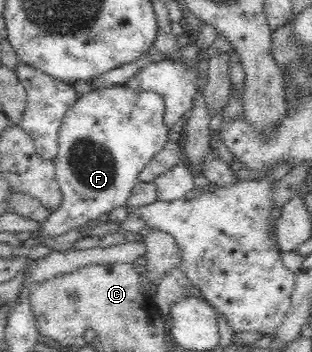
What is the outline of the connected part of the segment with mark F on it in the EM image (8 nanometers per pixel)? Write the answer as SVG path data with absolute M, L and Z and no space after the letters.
M115 85L77 97L60 125L57 155L53 160L56 182L60 187L62 205L52 212L36 232L40 238L58 237L85 222L98 220L100 215L110 213L117 207L127 206L128 199L139 182L142 169L149 165L152 157L168 145L169 128L164 124L165 101L159 93L136 90L128 86Z

